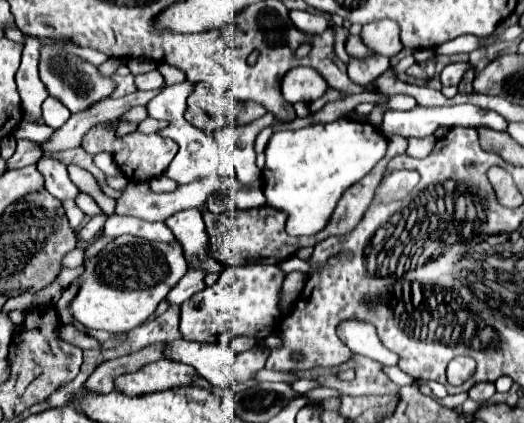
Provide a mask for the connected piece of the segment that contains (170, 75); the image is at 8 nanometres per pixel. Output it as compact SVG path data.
M160 63L160 65L158 65L158 71L162 71L162 75L164 75L166 87L168 87L168 85L174 85L174 83L180 83L180 81L186 79L182 71L178 71L174 65L168 65L168 63Z

